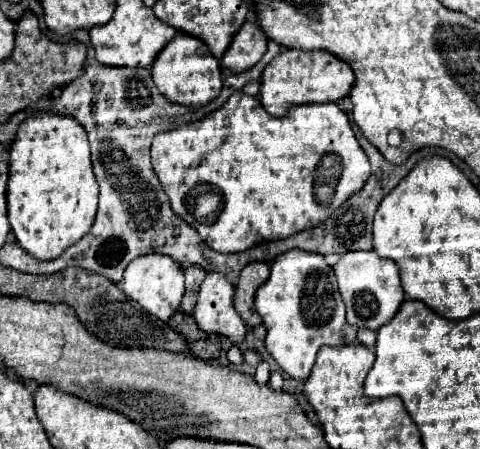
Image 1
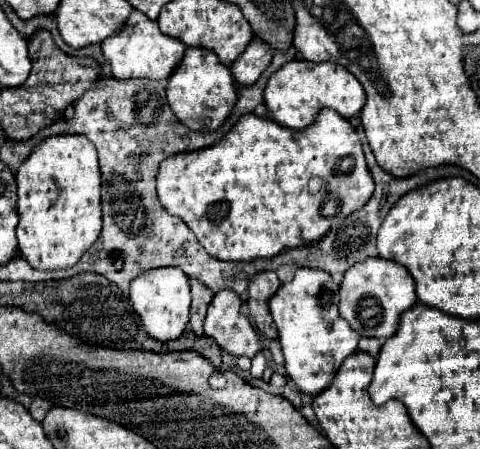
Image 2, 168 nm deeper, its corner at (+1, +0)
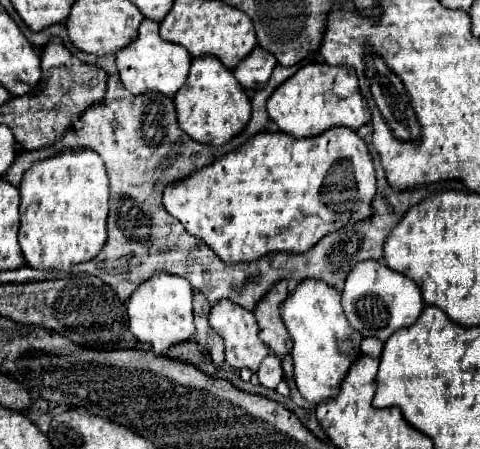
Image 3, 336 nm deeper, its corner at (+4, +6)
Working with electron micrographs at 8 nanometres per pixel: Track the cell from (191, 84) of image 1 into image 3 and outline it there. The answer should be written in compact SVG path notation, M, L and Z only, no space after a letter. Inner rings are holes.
M202 56L192 60L188 80L176 92L174 104L180 128L188 136L192 136L192 140L200 140L202 144L224 146L246 128L248 116L252 116L252 106L246 90L240 88L232 72L224 68L214 56Z

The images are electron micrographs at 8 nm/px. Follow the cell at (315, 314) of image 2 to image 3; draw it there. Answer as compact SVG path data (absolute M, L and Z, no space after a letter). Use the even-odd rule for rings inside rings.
M304 280L284 300L280 312L294 340L292 348L294 382L300 394L312 404L336 398L350 366L362 354L360 352L362 334L348 324L340 304L340 292L322 280Z

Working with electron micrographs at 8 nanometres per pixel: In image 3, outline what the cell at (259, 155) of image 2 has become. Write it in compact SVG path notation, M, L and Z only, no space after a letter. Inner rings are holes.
M330 128L328 132L320 134L320 136L314 136L314 138L304 138L304 140L298 140L298 138L292 138L290 134L284 134L284 132L262 132L262 134L256 134L250 142L246 142L240 150L236 152L230 152L226 156L222 156L220 160L216 160L216 164L210 164L194 174L190 174L188 178L176 182L176 184L170 184L166 190L164 190L164 206L166 210L178 218L184 228L188 230L188 234L204 240L216 254L222 262L230 262L230 264L236 264L236 262L254 262L270 252L294 252L294 254L302 254L306 252L308 248L314 248L314 244L318 244L320 238L324 238L326 234L334 232L334 230L340 230L344 228L346 224L354 224L354 222L360 222L360 220L368 220L372 218L372 200L374 200L374 194L376 194L376 174L374 174L374 164L372 164L372 156L368 154L368 146L366 142L352 130L348 128Z

